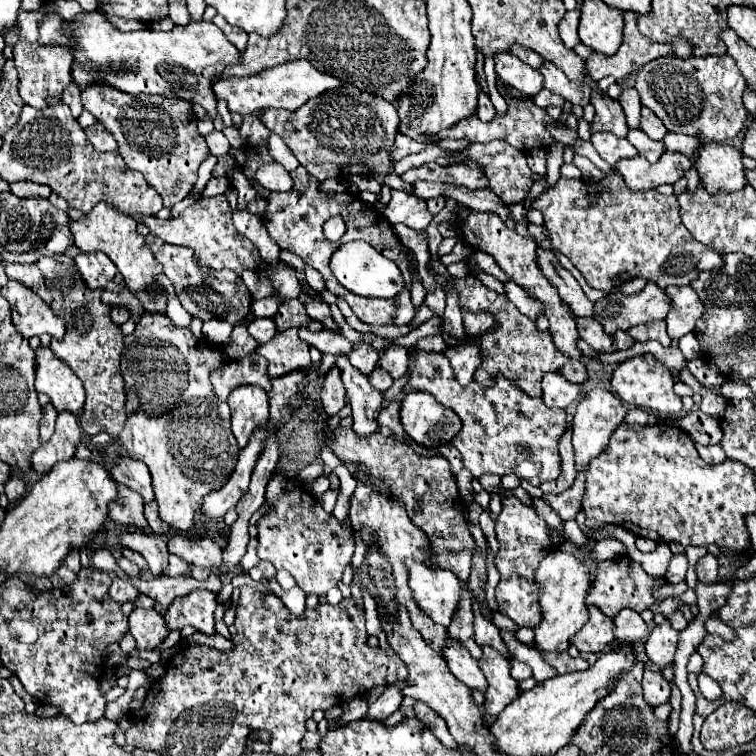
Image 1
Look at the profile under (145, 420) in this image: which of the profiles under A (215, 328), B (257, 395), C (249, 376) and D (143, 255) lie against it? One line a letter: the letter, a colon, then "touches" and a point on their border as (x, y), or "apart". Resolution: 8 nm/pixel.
A: touches (213, 344)
B: touches (230, 425)
C: touches (211, 383)
D: touches (154, 312)

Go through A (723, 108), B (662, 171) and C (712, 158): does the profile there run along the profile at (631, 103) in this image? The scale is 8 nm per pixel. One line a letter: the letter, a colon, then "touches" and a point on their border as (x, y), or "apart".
A: touches (639, 95)
B: apart
C: apart

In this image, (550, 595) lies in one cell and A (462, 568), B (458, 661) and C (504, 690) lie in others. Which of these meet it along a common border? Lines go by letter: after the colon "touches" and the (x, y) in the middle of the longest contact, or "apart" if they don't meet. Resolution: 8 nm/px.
A: apart
B: apart
C: apart

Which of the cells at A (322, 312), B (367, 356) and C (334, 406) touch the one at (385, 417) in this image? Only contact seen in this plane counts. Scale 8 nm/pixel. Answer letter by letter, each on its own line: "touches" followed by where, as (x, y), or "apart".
A: apart
B: apart
C: apart

